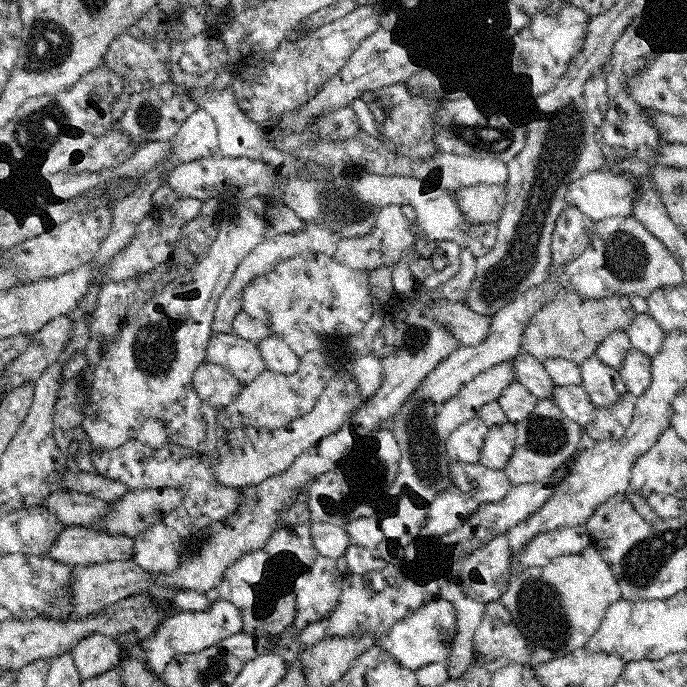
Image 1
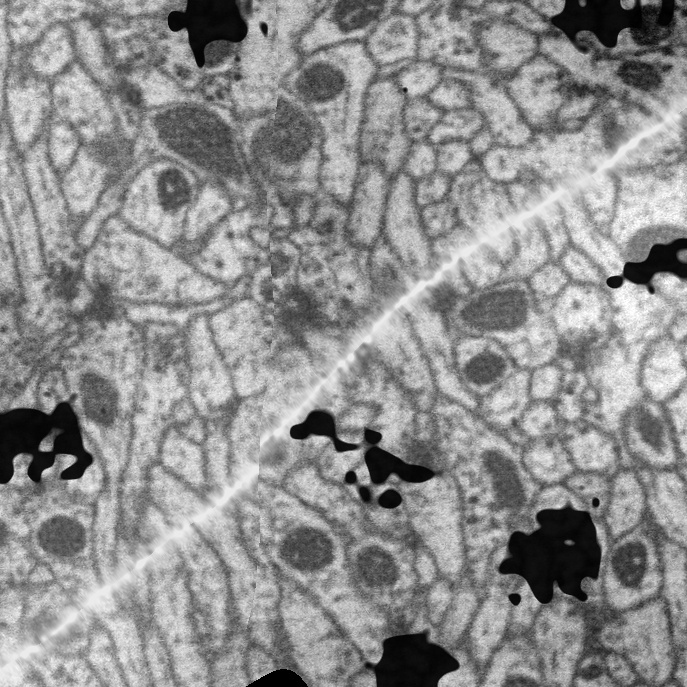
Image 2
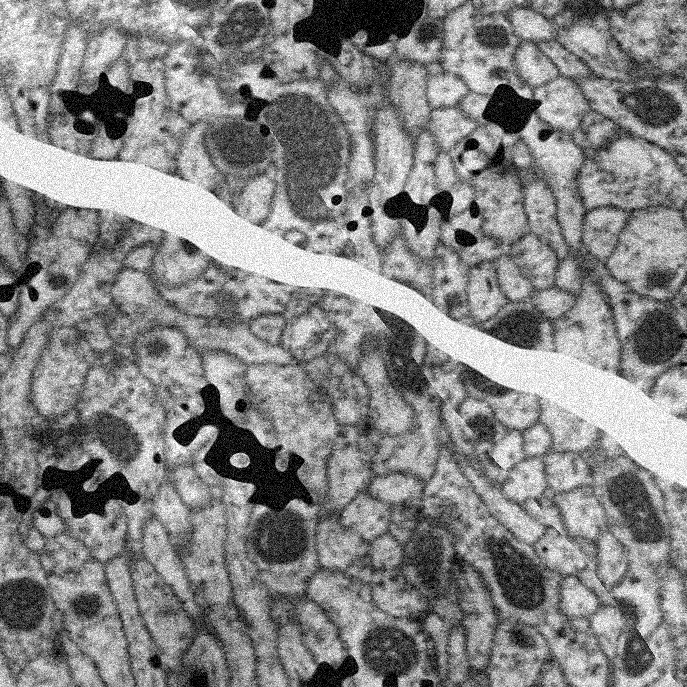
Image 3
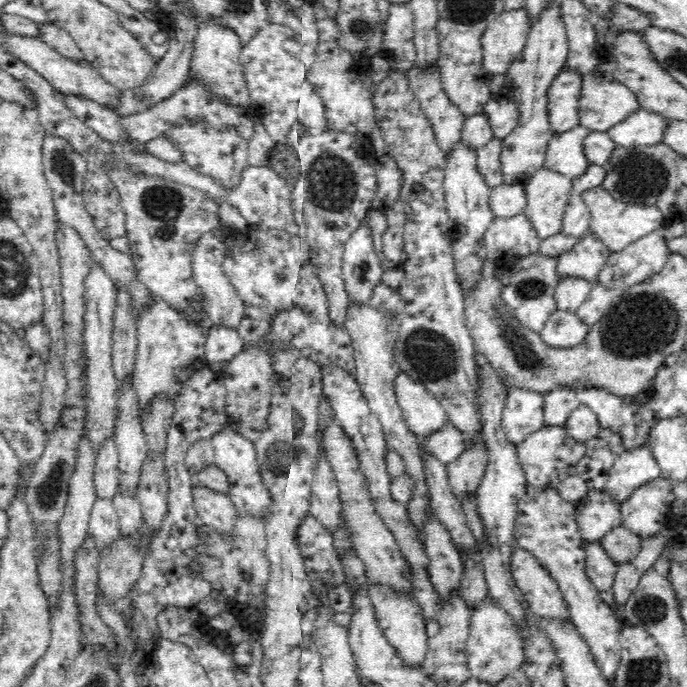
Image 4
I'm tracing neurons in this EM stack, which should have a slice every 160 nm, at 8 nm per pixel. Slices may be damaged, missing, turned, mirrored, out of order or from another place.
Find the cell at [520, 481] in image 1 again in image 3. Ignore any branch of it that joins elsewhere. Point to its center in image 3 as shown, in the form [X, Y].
[499, 194]

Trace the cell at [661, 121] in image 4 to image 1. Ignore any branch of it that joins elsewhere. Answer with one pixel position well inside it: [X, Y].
[673, 467]

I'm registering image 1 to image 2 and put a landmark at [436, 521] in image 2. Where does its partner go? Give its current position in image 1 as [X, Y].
[215, 467]

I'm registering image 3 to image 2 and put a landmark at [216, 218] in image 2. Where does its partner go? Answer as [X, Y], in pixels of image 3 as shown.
[239, 277]

